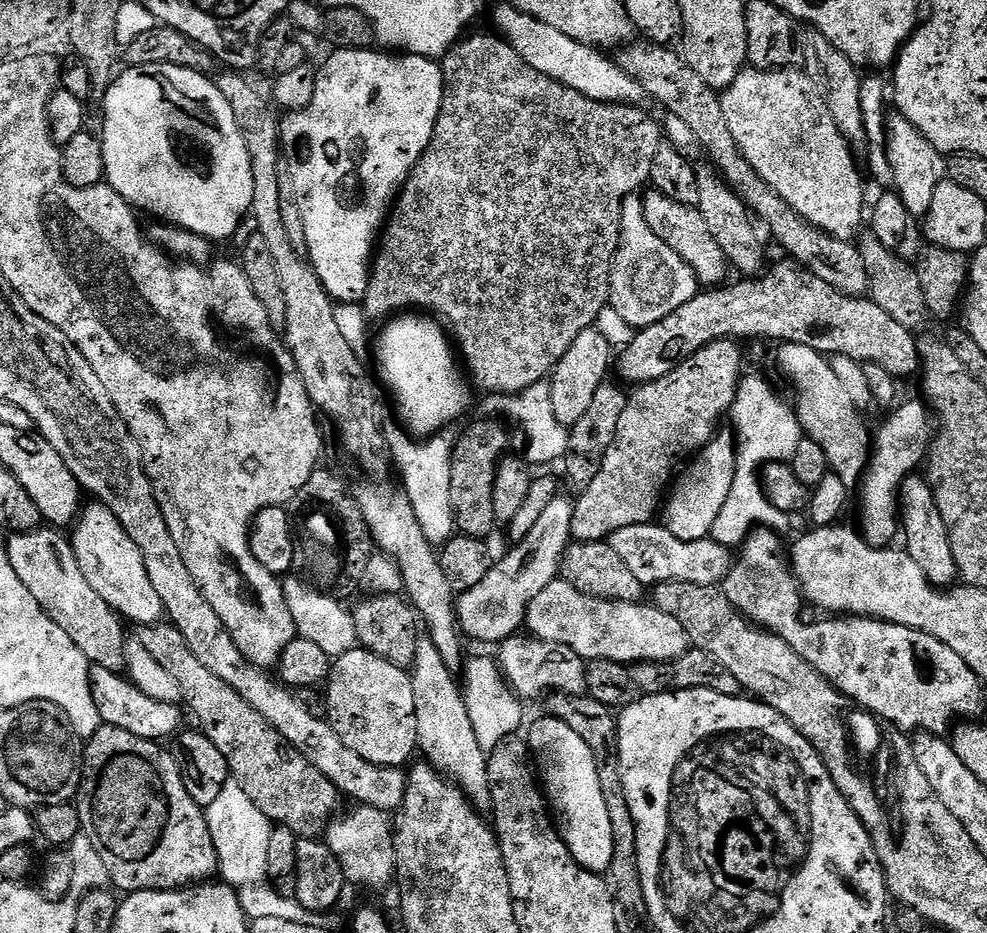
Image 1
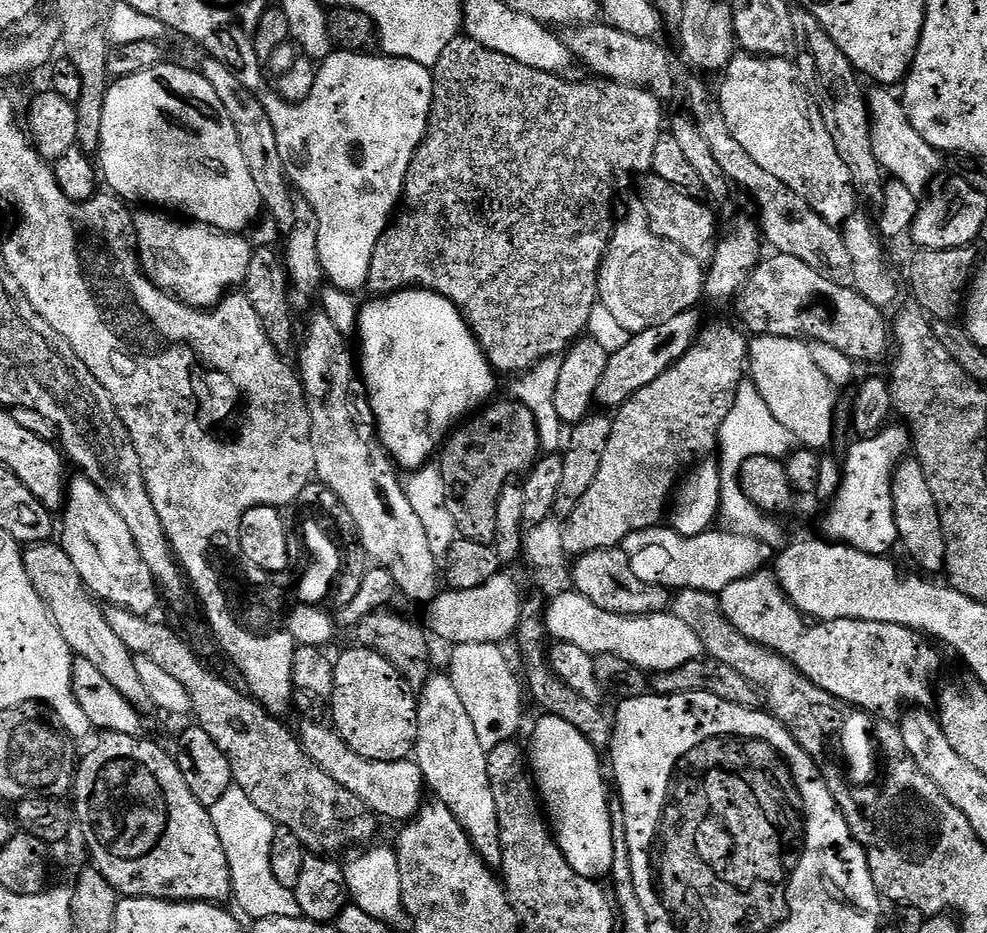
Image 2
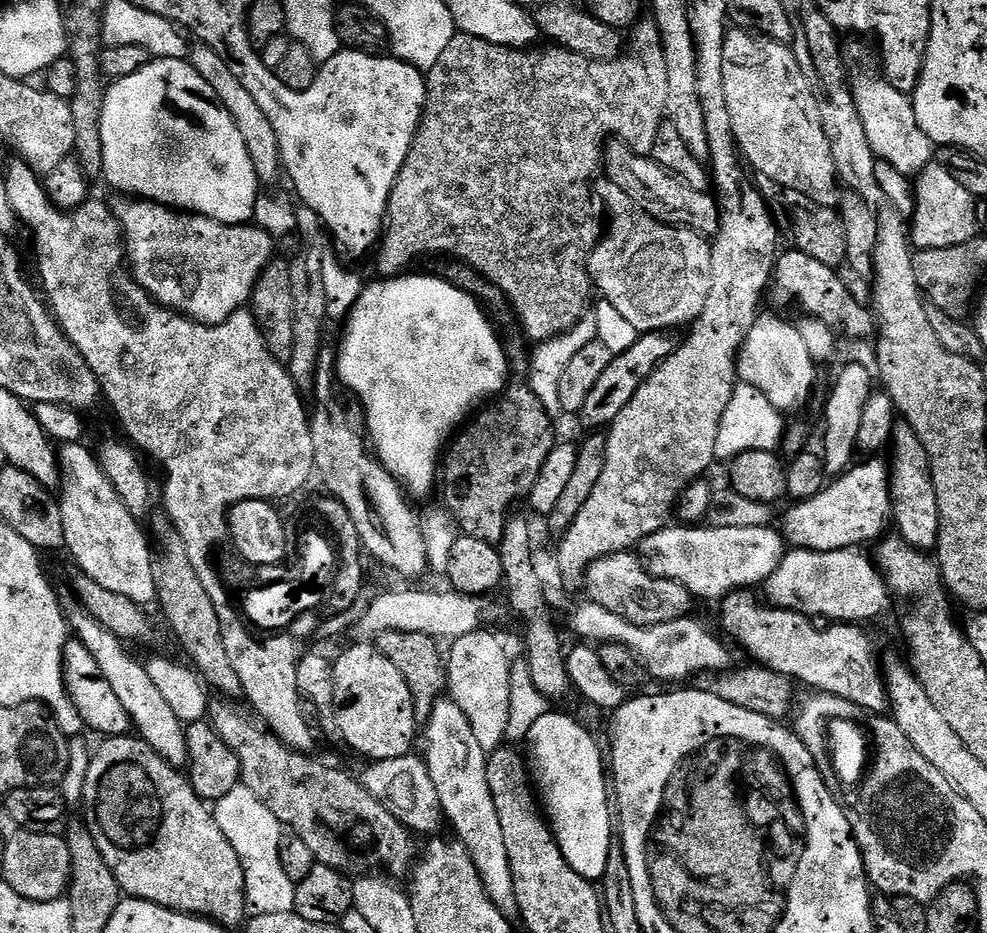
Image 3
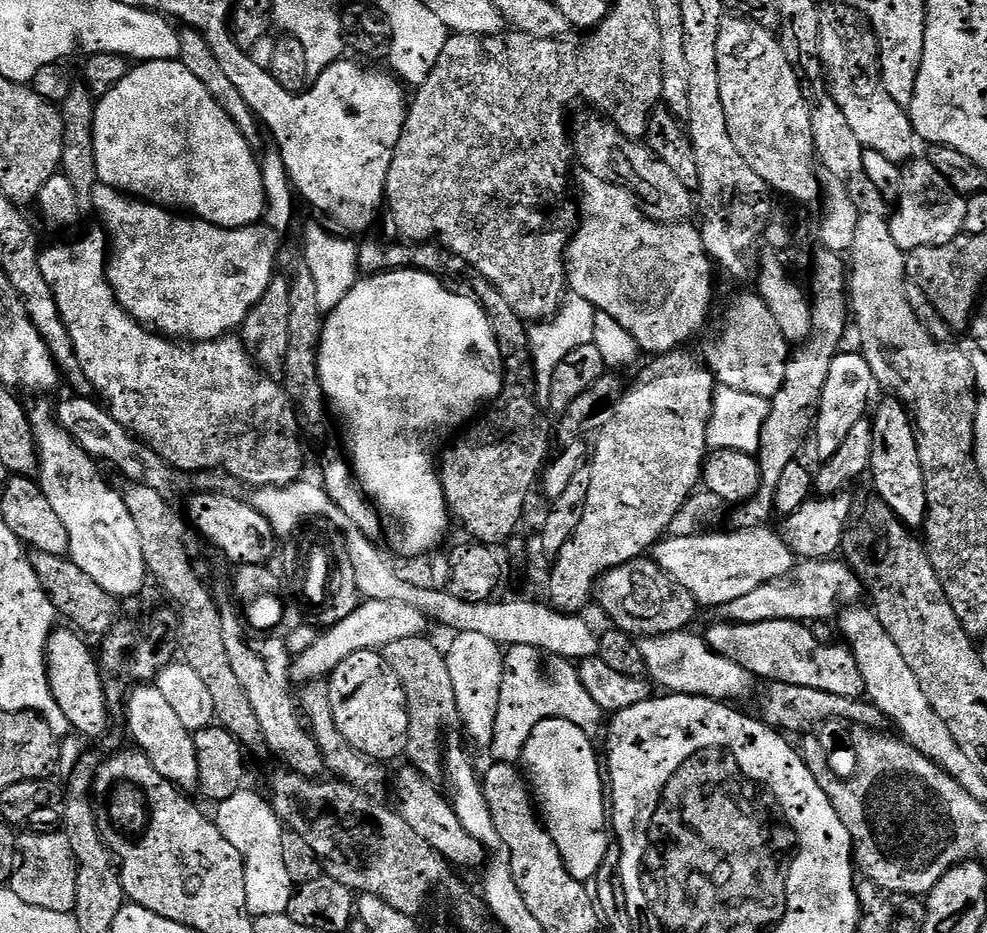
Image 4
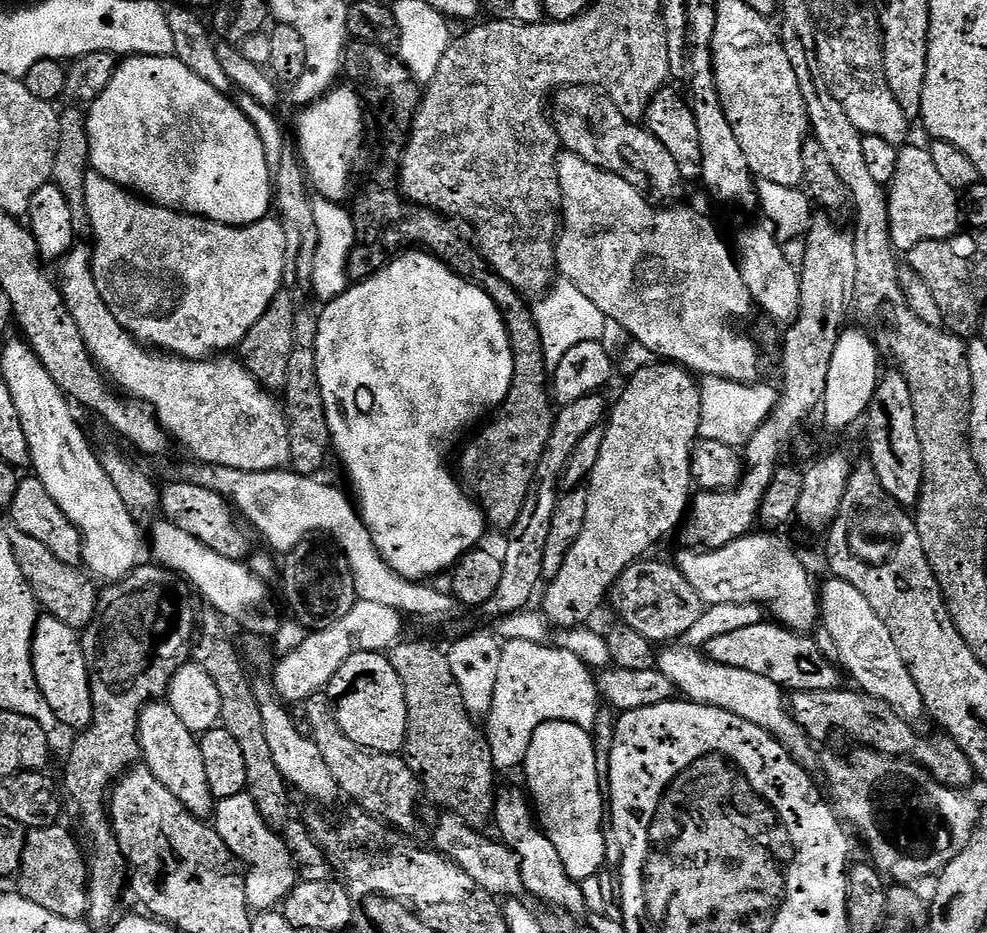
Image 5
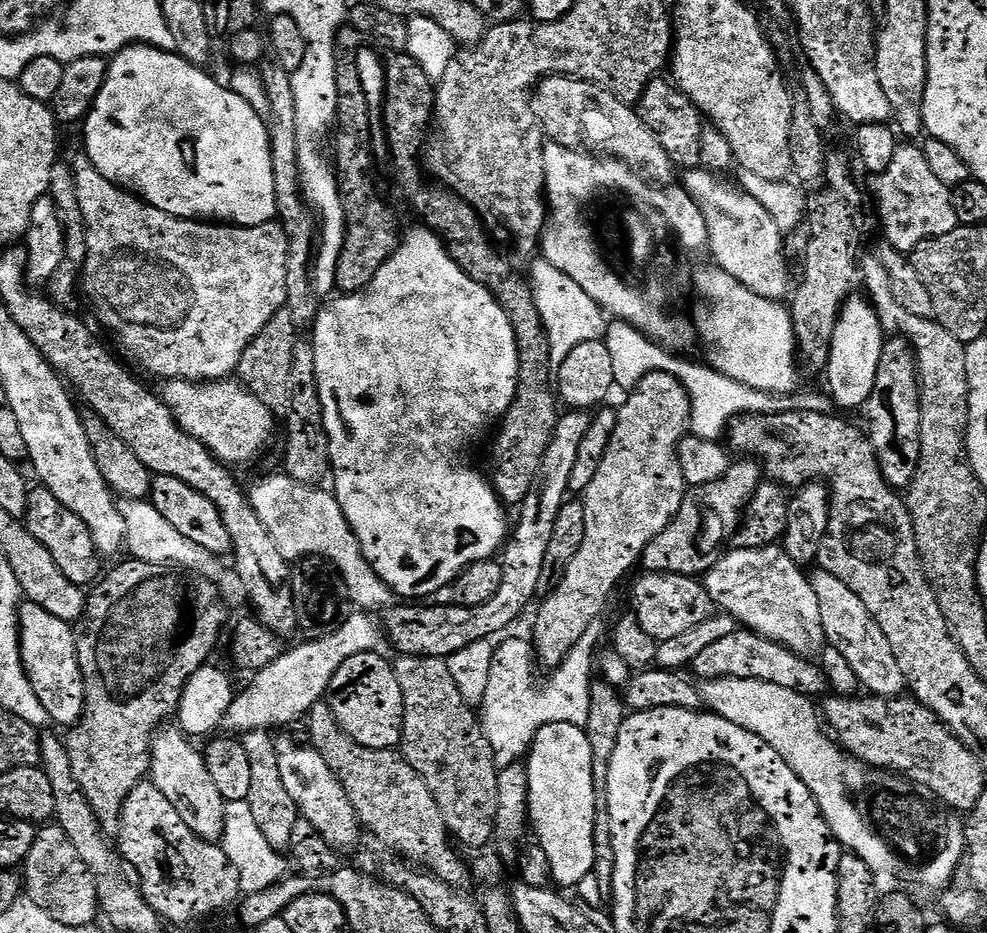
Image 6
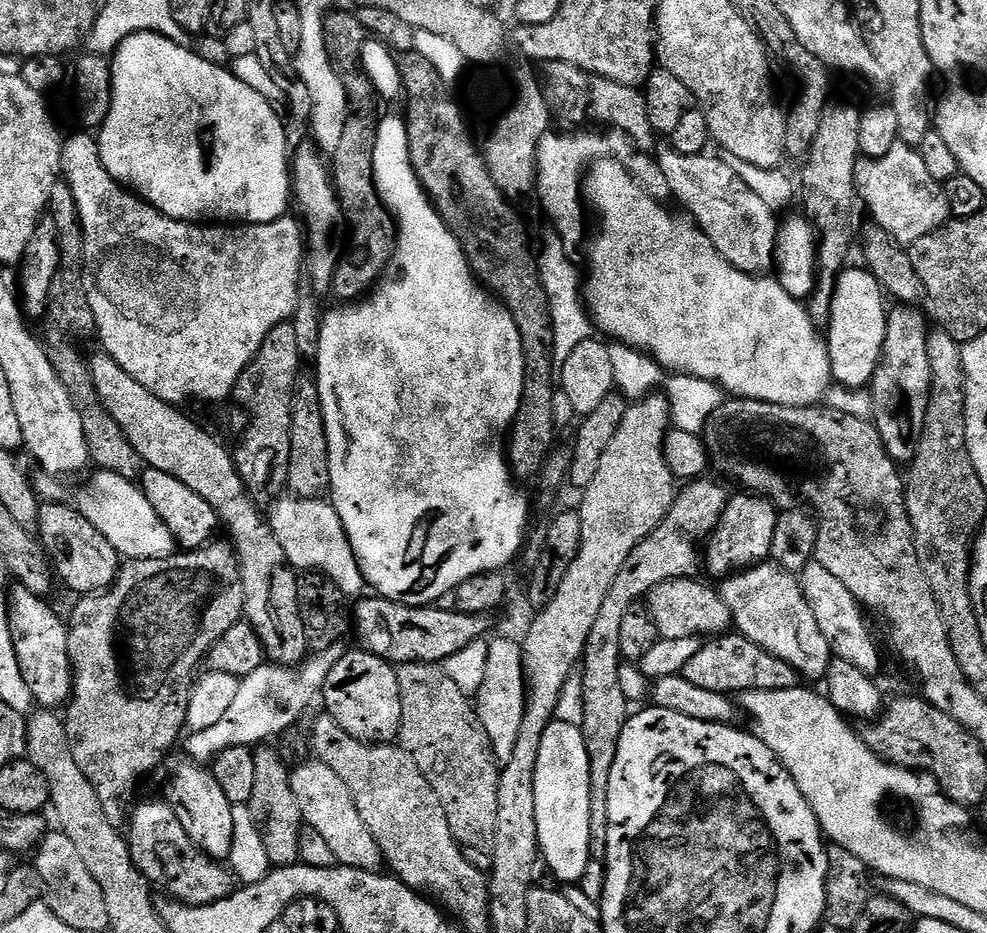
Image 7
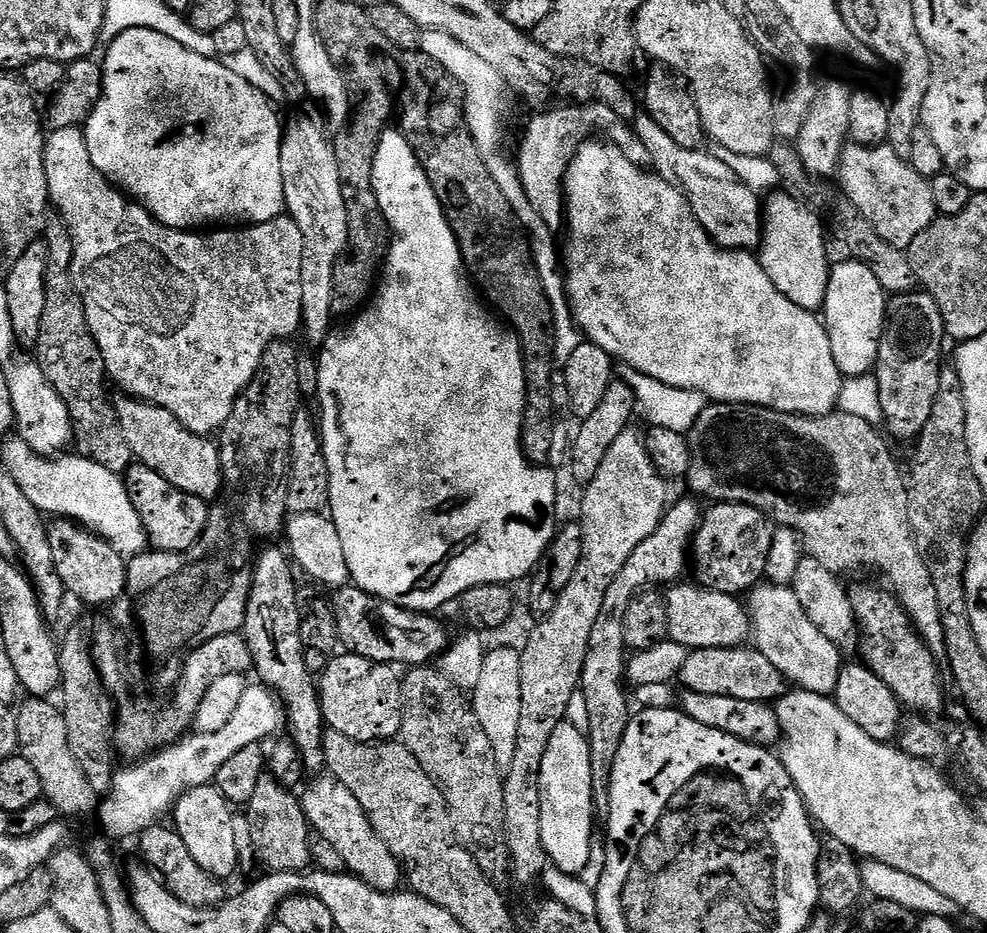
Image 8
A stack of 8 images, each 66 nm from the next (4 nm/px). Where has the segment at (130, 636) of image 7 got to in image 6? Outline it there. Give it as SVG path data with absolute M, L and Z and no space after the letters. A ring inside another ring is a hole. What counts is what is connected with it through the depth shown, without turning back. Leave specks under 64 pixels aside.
M124 558L117 568L112 568L101 575L98 583L87 593L84 613L75 621L76 645L78 646L78 662L82 670L82 678L86 686L86 702L84 703L84 716L77 724L71 725L69 736L66 736L68 753L70 754L70 766L74 766L74 778L90 806L95 810L100 819L100 827L105 830L116 830L120 826L120 811L124 805L124 799L142 783L152 771L152 746L154 737L159 733L167 716L175 717L180 710L182 694L186 682L199 668L205 667L212 656L212 647L220 640L220 631L228 620L228 608L225 597L215 581L202 578L199 573L182 568L173 568L170 564L151 564L131 558Z

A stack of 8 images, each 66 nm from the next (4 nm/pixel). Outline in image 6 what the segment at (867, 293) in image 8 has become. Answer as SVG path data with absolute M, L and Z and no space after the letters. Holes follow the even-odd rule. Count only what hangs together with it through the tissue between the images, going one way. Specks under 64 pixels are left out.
M852 294L843 304L835 324L831 343L830 358L826 369L829 384L826 385L835 405L841 409L852 410L865 407L874 388L878 361L884 349L886 333L881 326L877 312L865 295Z

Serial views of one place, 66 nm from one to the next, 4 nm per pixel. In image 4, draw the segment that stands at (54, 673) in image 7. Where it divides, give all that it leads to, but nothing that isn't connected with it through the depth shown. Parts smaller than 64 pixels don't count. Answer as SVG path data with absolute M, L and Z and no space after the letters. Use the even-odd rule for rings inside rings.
M68 626L57 627L48 640L48 681L54 702L58 702L62 714L66 714L72 732L81 732L84 736L100 736L108 728L110 705L105 681L100 681L101 665L97 657L96 660L92 657L87 643L89 641L79 631Z

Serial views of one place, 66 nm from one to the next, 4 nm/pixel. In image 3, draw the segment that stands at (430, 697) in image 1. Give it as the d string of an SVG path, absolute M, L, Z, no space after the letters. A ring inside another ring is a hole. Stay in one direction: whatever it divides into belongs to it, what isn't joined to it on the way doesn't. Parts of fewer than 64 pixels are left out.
M441 698L432 707L422 728L422 759L430 772L430 782L438 790L438 800L444 811L444 819L454 831L455 839L466 846L474 866L484 883L484 889L490 899L505 916L517 915L514 882L510 870L510 858L506 854L506 840L502 838L502 825L498 823L498 810L494 807L494 798L490 794L488 781L489 753L482 750L466 722L466 714L450 698Z

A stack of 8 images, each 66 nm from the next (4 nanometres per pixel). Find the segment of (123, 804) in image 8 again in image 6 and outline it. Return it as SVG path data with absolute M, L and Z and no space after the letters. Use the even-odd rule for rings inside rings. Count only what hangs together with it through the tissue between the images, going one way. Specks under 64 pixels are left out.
M364 610L353 611L352 616L346 618L346 622L342 622L342 626L338 626L338 630L334 634L316 640L305 639L304 644L298 645L297 648L292 648L289 652L288 649L281 651L280 657L274 662L270 662L270 666L266 666L261 672L255 673L251 677L252 685L241 696L239 693L233 699L226 717L227 731L232 734L243 734L261 730L276 730L279 724L291 726L303 721L309 710L325 699L334 674L337 673L337 670L341 668L344 662L355 656L355 654L374 652L381 647L379 645L380 639L383 641L386 633L381 621L377 617L375 620L374 617L376 616Z

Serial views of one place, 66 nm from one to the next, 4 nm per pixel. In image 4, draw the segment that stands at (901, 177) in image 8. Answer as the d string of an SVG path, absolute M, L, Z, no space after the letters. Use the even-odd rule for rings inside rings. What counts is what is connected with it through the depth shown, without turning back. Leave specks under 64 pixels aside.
M916 158L903 169L904 187L900 189L900 198L895 201L894 211L892 213L892 233L894 242L905 254L915 253L917 248L929 248L930 246L942 246L948 244L957 236L964 232L964 223L966 222L966 199L960 193L938 174L938 170L933 166L931 159Z

